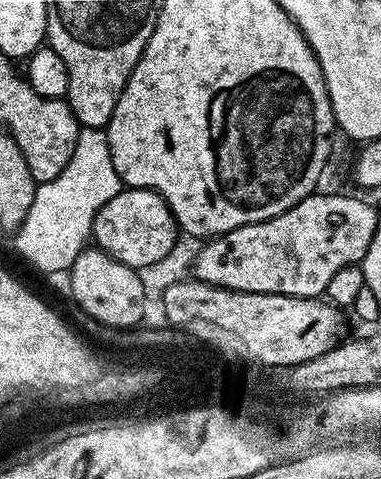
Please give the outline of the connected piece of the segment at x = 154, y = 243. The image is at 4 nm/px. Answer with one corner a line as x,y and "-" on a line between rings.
127,187
119,191
117,197
113,197
113,201
105,201
105,205
101,205
91,226
91,234
94,246
106,255
113,256
119,263
144,269
143,267
151,267
154,263
170,257
175,242
178,241
179,235
181,236
181,228
173,217
171,206
156,191
146,191
143,187

